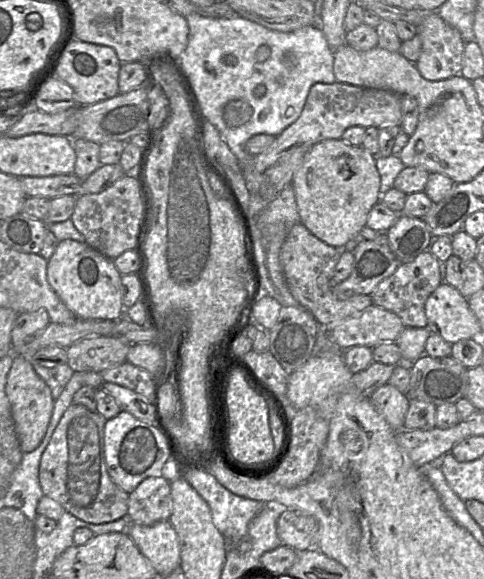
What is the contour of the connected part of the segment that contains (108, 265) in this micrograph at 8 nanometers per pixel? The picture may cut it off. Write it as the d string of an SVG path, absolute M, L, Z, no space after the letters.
M75 240L60 241L47 263L49 285L78 319L119 320L124 315L120 279L113 259Z

